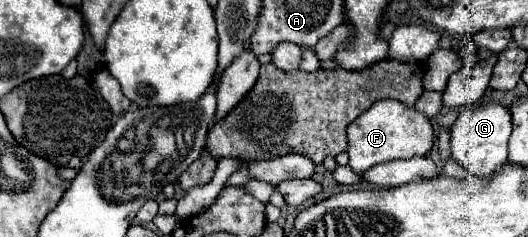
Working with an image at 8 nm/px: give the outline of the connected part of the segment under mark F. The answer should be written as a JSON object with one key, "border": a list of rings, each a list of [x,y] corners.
{"border":[[[380,100],[348,126],[348,156],[350,156],[348,166],[352,168],[352,172],[360,174],[382,162],[426,156],[432,144],[434,144],[434,130],[426,114],[398,100]]]}

